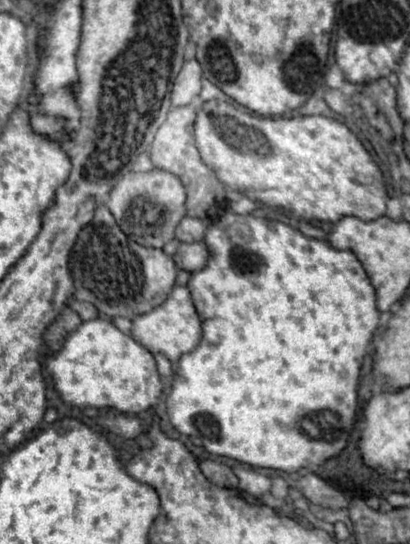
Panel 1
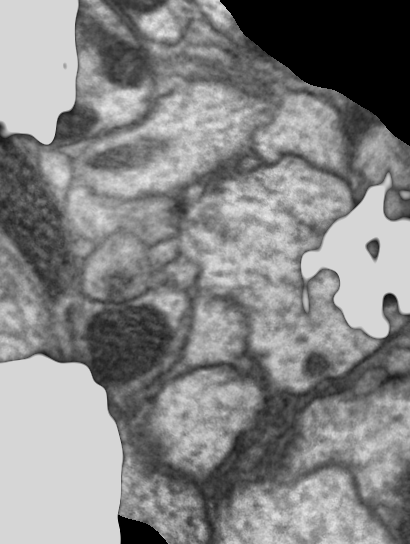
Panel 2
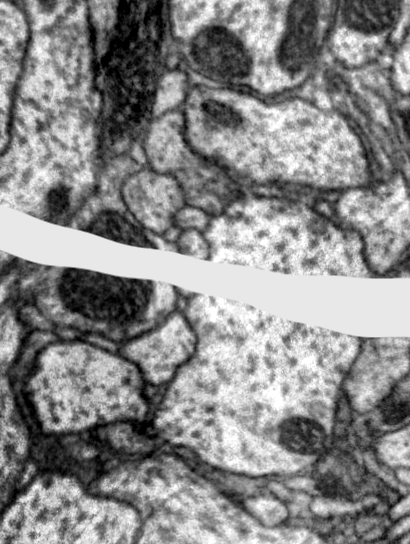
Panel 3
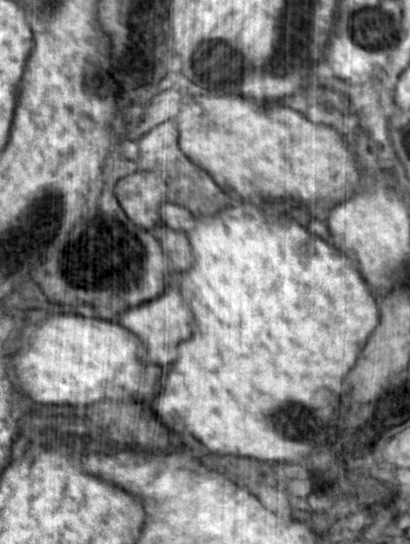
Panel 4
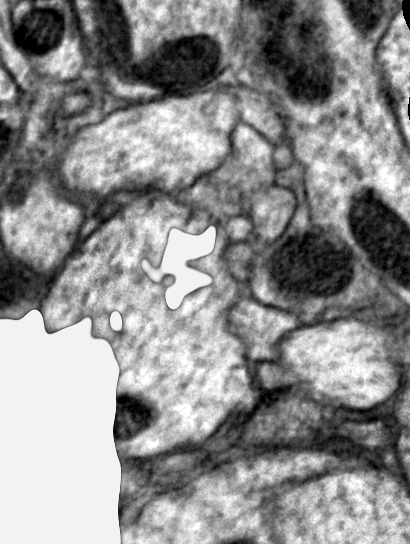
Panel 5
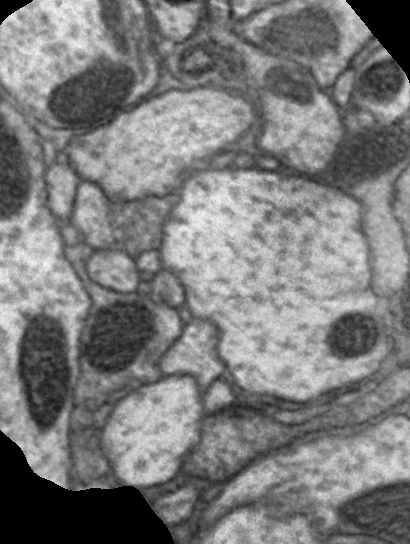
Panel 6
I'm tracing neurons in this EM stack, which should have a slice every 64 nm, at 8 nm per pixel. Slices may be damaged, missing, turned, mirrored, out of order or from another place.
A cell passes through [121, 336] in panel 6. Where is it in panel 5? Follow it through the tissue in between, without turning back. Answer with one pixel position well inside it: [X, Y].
[306, 270]

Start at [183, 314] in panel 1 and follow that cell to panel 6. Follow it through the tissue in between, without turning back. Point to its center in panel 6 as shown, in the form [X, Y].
[193, 353]

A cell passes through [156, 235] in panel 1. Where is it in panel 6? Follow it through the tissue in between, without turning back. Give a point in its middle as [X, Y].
[108, 268]

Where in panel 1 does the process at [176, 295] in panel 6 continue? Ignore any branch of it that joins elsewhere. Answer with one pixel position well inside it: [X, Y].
[192, 257]

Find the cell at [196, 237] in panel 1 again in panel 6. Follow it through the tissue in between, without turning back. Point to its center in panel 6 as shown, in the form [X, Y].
[148, 264]

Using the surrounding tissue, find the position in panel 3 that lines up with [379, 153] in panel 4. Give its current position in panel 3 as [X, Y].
[382, 136]

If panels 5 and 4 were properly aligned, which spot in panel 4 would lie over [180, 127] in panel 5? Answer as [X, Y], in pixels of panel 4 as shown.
[226, 126]

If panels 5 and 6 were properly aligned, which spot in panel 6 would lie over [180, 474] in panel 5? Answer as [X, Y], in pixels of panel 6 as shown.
[352, 413]

